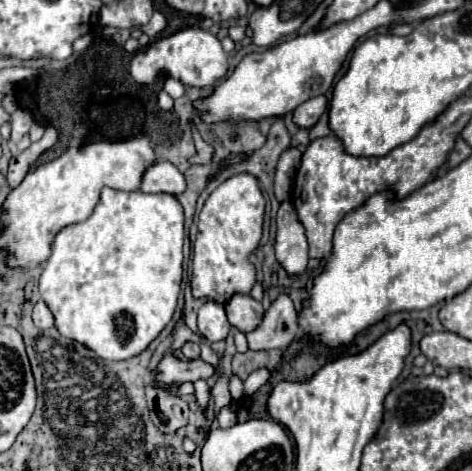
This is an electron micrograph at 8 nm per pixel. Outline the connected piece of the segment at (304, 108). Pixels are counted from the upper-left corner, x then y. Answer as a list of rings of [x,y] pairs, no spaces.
[[[316,96],[316,98],[310,98],[306,100],[302,106],[298,106],[294,110],[294,122],[302,128],[308,128],[308,126],[314,126],[320,116],[326,112],[328,108],[328,100],[326,96]]]

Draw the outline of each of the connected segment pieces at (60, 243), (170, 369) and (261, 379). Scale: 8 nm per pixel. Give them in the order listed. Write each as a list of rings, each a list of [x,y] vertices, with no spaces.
[[[104,188],[94,214],[86,222],[72,224],[72,226],[66,226],[64,230],[60,230],[58,236],[54,238],[52,254],[44,262],[44,270],[40,276],[40,296],[48,304],[48,308],[52,310],[52,314],[56,318],[58,332],[62,336],[90,348],[98,358],[104,358],[104,360],[126,360],[126,358],[140,354],[164,330],[164,326],[172,320],[172,314],[176,310],[180,284],[182,284],[182,242],[184,242],[184,210],[182,210],[176,196],[172,196],[172,194],[122,192],[122,190],[114,190],[114,188]]]
[[[164,354],[154,368],[160,382],[196,382],[200,378],[210,378],[214,368],[202,360],[180,360],[174,354]]]
[[[260,368],[258,372],[252,372],[244,382],[244,396],[252,396],[262,384],[266,384],[268,378],[270,378],[270,372],[266,368]]]

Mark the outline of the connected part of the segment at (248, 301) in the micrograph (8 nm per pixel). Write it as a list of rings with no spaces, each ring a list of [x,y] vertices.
[[[234,294],[230,302],[224,304],[224,308],[226,308],[230,324],[242,332],[254,330],[264,314],[262,304],[254,300],[250,294]]]

